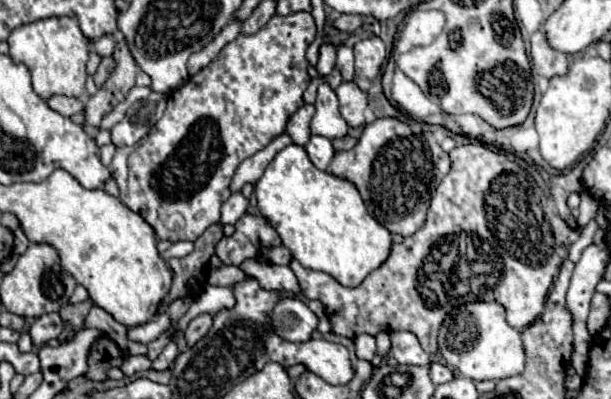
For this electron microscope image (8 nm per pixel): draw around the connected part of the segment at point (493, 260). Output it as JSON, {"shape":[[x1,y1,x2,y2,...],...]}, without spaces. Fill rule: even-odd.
{"shape":[[471,142,453,148,449,156,451,170,439,182,435,196,431,198,425,226,419,228,413,236,407,236,401,244,393,244,387,262,379,266,375,272,371,272,361,286,343,288,333,276,325,272,303,268,295,258,289,262,289,268,297,276,301,292,309,300,317,298,325,304,327,316,333,326,333,334,355,338,363,332,375,336,381,330,409,330,419,338,419,344,427,354,435,354,439,326,453,306,477,300,497,300,507,310,507,322,517,330,529,326,543,312,549,286,559,274,563,260,567,258,569,236,575,230,565,226,565,222,555,212,553,200,545,192,541,192,531,174,527,174,519,164,509,160,497,148,487,146,483,142],[463,232,481,240,475,242,475,258,469,260,469,268,473,274,465,274,465,260,459,260,457,252,457,240],[449,238,455,238,451,252]]}

